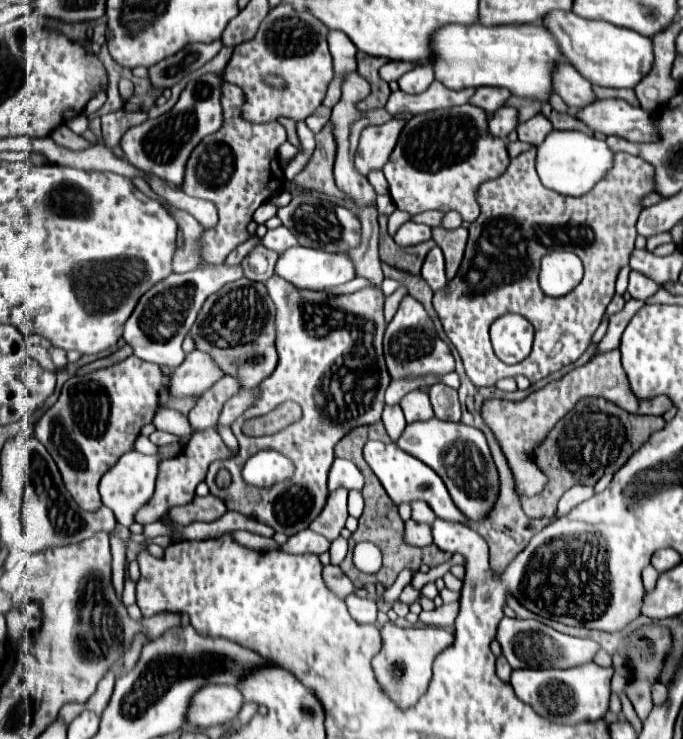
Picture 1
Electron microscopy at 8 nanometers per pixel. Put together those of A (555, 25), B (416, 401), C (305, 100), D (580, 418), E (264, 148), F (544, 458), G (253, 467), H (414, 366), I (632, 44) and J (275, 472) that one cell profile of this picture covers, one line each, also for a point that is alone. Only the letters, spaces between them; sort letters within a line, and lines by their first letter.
A I
B
C
D F
E
G J
H

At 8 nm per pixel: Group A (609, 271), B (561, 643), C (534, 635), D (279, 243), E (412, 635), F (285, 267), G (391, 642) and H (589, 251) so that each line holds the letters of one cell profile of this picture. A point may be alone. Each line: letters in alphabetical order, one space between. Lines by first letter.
A H
B C
D
E G
F

